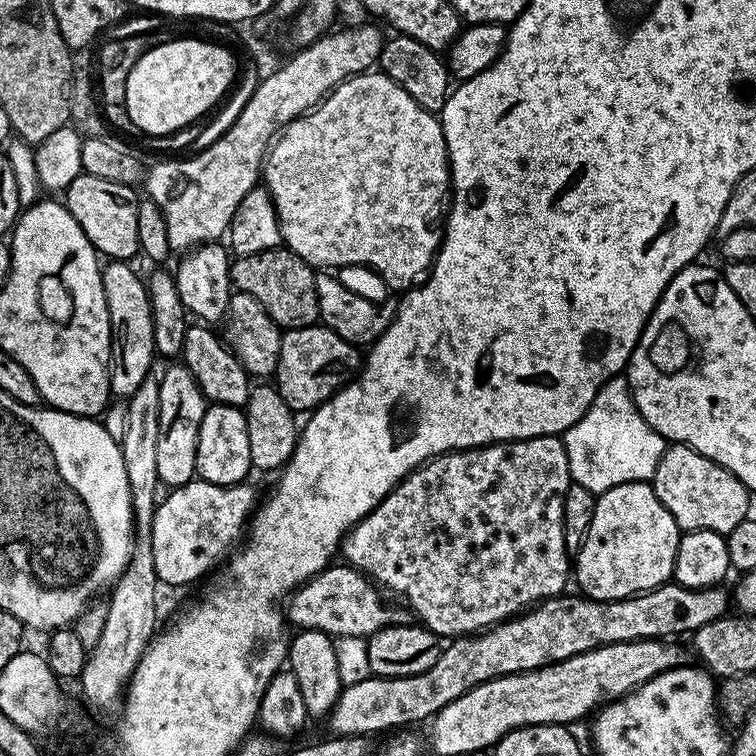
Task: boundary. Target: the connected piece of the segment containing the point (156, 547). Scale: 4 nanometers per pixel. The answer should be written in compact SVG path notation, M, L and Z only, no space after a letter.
M193 478L188 484L171 489L169 496L157 503L152 536L154 570L161 585L180 588L192 584L237 547L236 539L241 539L258 504L258 495L250 485L245 482L222 486Z

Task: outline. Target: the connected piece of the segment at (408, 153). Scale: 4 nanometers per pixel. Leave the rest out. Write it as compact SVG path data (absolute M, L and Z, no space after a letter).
M379 70L349 76L347 80L343 80L333 88L311 112L291 120L272 141L268 155L264 157L262 184L268 189L276 207L283 247L298 254L298 258L302 258L316 270L340 270L336 268L344 268L347 264L361 264L364 268L373 268L397 294L407 292L409 288L427 277L432 261L440 251L440 242L444 238L444 226L452 198L448 147L437 113L428 112L422 106L418 106L418 102L414 102L414 98L410 98L410 94L406 94L406 90L398 86L398 82L394 82L385 72Z

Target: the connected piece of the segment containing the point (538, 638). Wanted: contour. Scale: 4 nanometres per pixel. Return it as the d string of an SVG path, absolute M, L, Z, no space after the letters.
M675 582L662 584L649 592L638 592L624 600L593 600L580 594L568 595L542 600L520 615L485 628L483 632L449 639L441 647L434 666L422 670L422 674L370 675L362 682L341 687L340 697L328 713L326 723L337 736L370 737L375 737L376 732L407 729L404 728L407 724L423 725L431 721L442 706L474 690L476 684L515 672L529 672L544 664L601 648L604 644L680 638L683 632L691 634L706 626L706 622L714 622L730 608L730 592L724 586L687 588Z

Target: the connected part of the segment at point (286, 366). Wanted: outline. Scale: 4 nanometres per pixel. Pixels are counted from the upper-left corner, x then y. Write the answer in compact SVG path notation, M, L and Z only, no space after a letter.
M317 322L305 328L290 328L283 333L282 354L278 354L274 386L293 412L308 414L344 387L359 373L361 367L361 349L346 342L346 338L338 338L334 330Z

